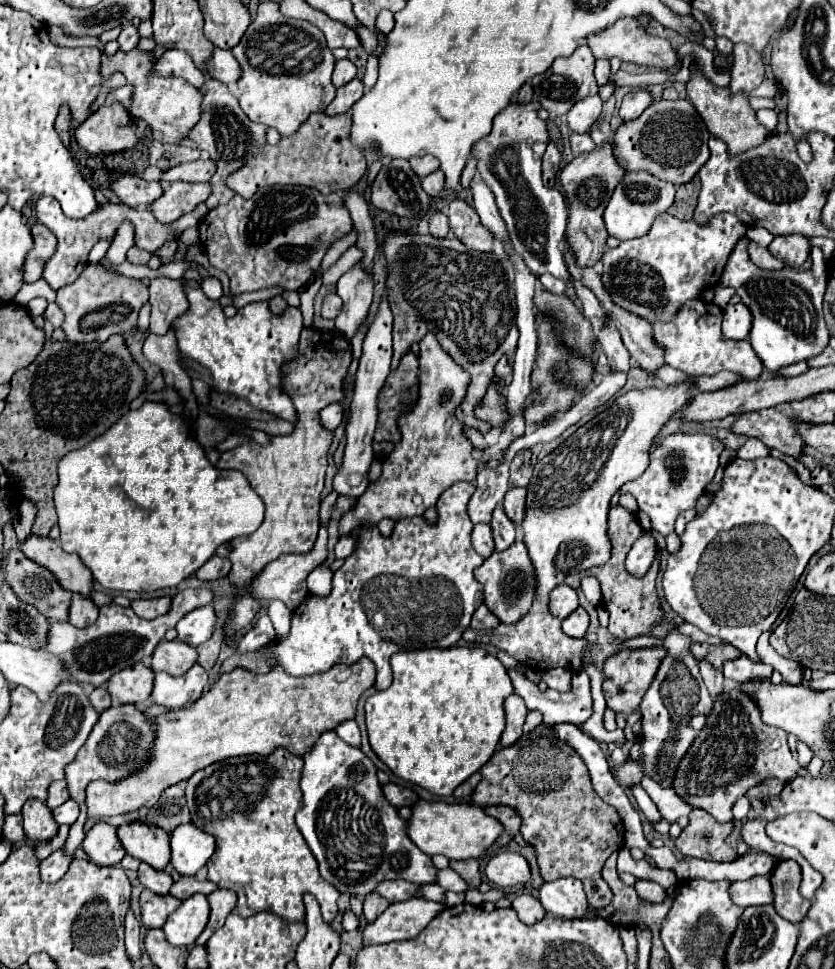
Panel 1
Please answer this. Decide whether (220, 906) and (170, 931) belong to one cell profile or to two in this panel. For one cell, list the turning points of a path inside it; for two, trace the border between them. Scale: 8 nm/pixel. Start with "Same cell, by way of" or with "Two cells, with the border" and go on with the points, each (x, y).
Two cells, with the border (195, 945), (197, 938), (205, 929), (205, 926), (207, 925), (210, 916), (210, 904), (207, 895)

